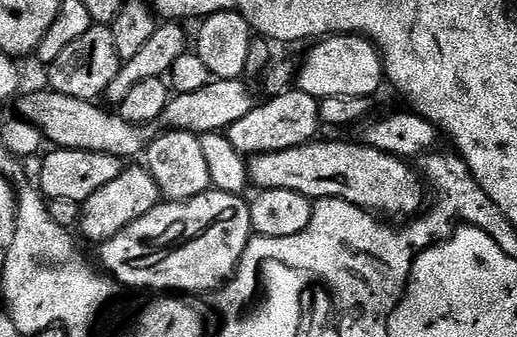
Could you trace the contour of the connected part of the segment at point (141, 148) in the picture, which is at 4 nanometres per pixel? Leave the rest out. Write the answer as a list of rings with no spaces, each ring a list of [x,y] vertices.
[[[49,87],[42,88],[36,93],[24,92],[18,98],[20,101],[17,113],[24,121],[36,125],[52,146],[60,149],[108,153],[120,159],[128,159],[127,157],[135,157],[138,153],[139,156],[146,154],[147,146],[157,136],[154,124],[134,125],[124,117],[120,117],[118,112],[106,113],[95,101],[73,99],[69,95],[54,93]]]

